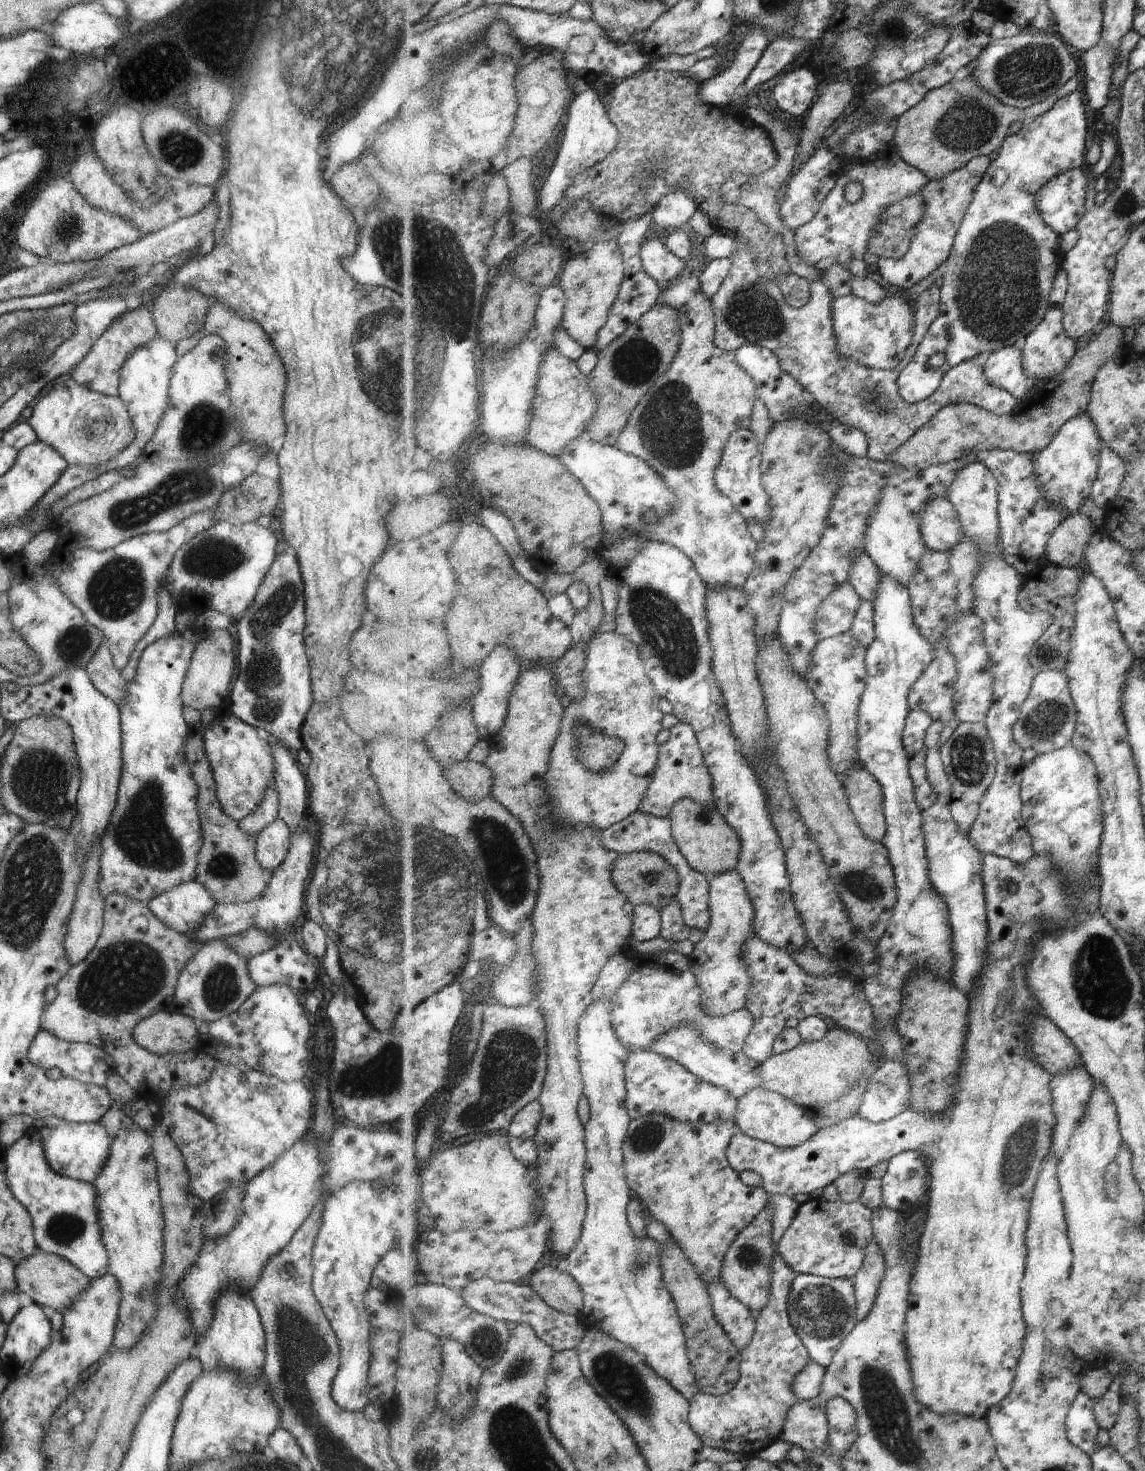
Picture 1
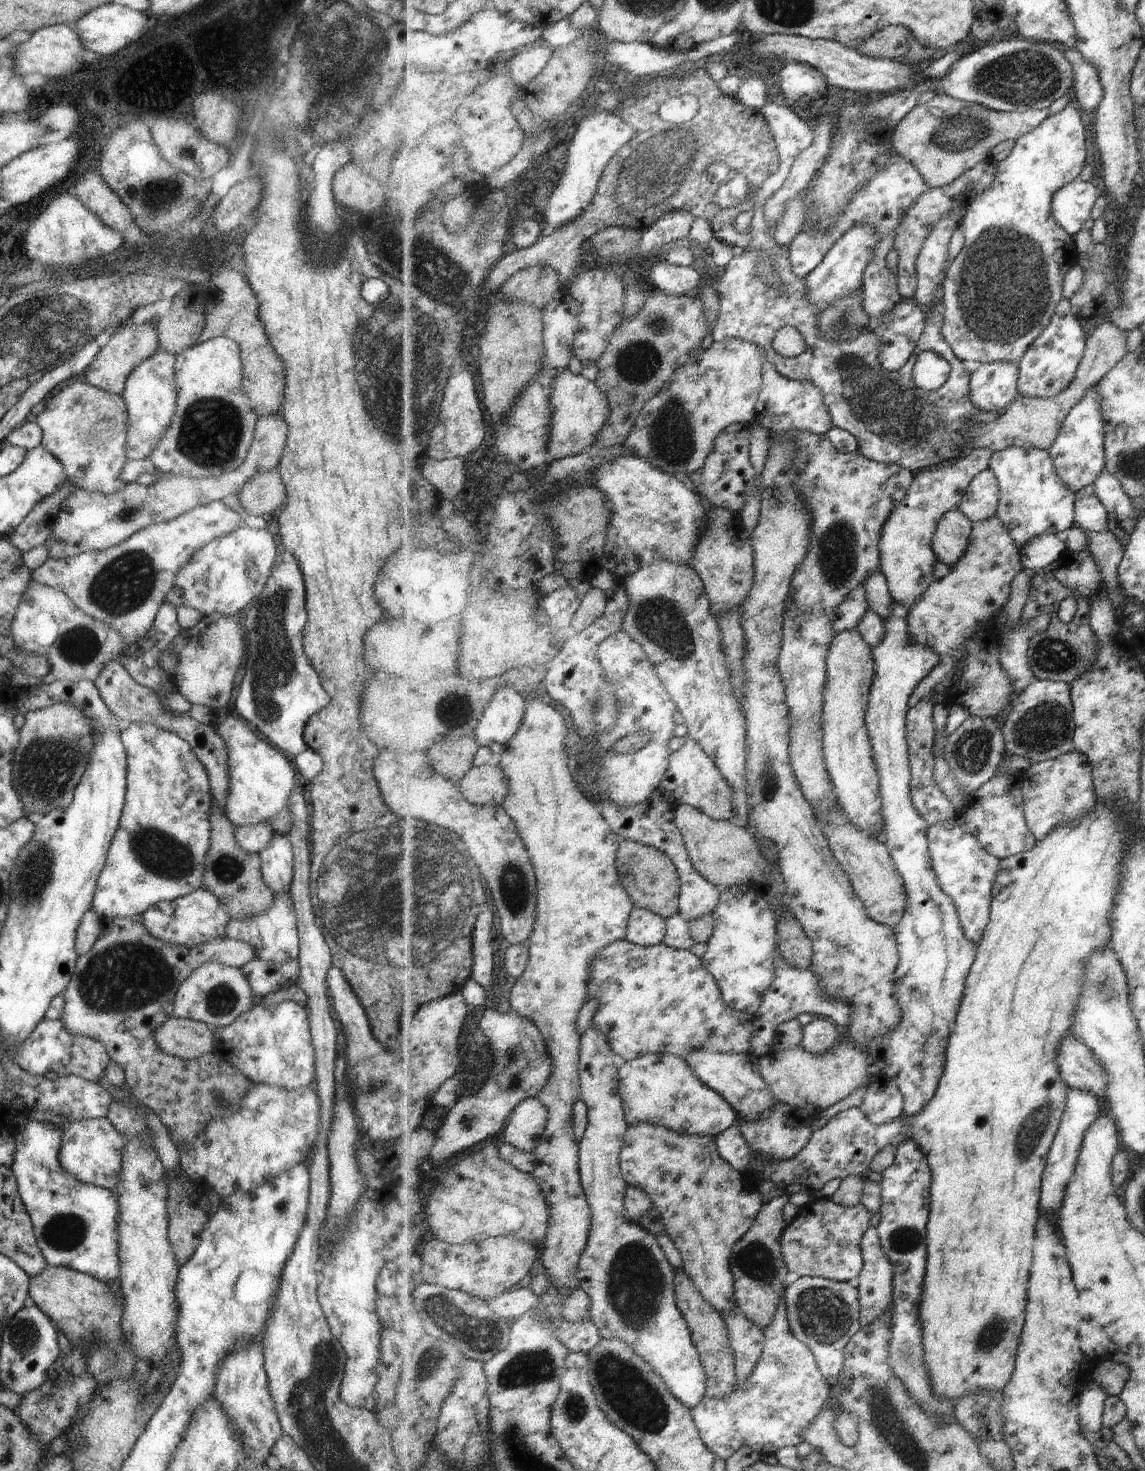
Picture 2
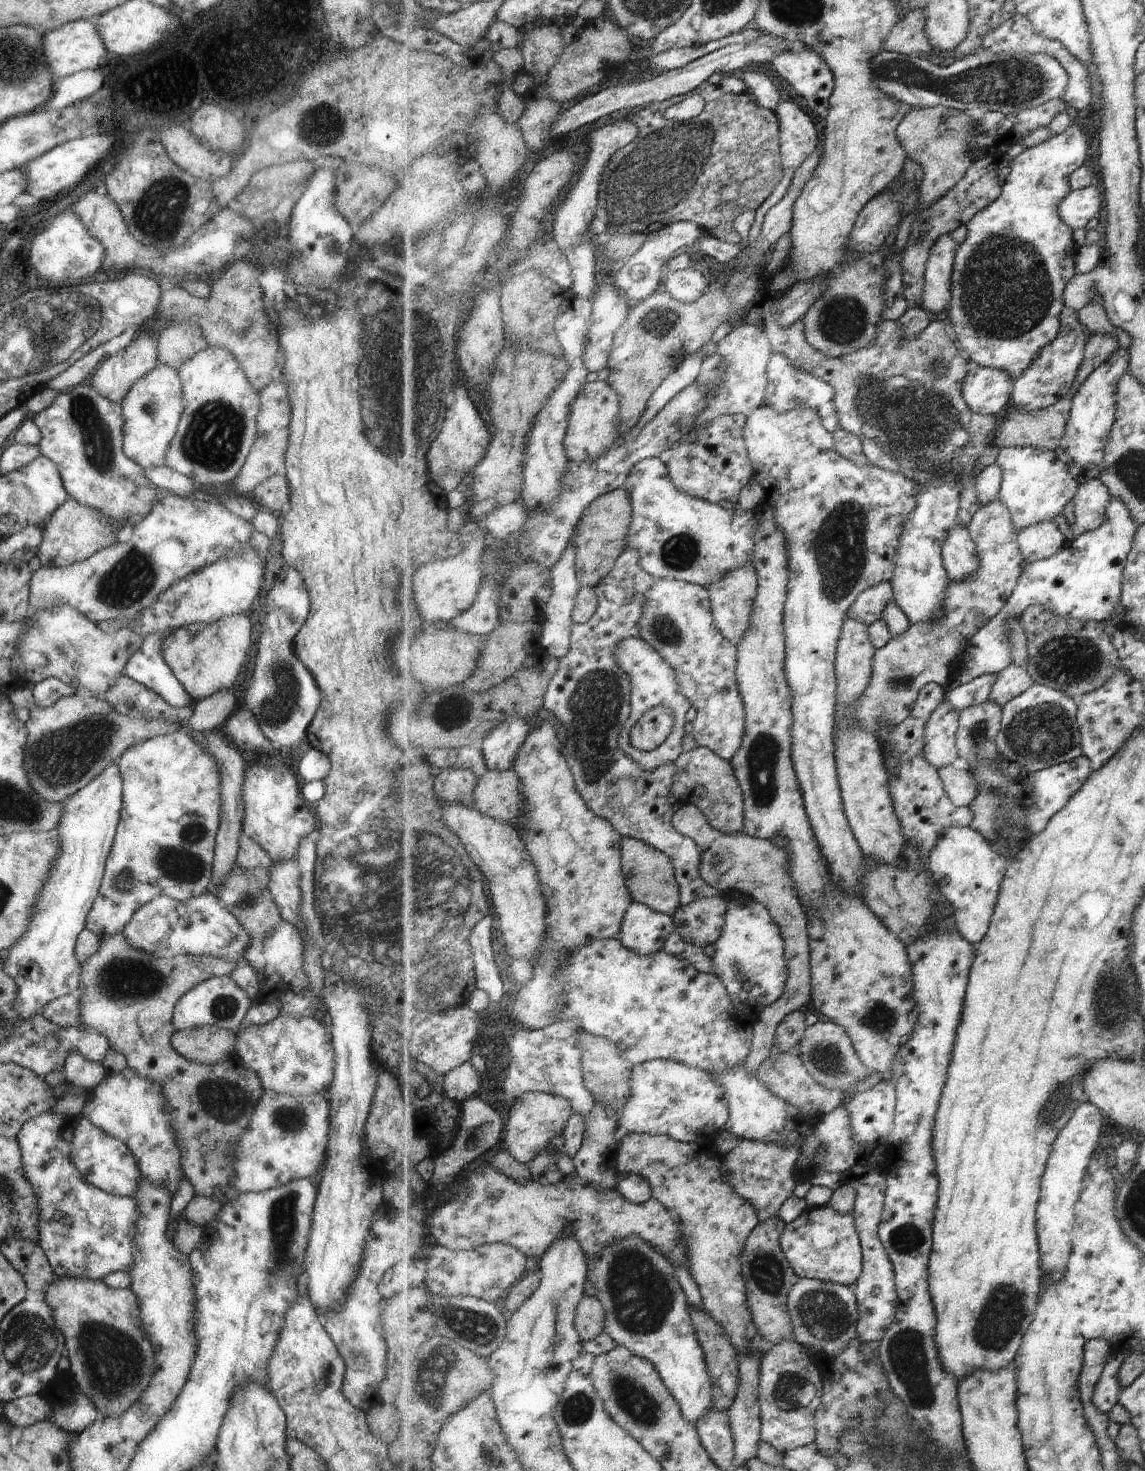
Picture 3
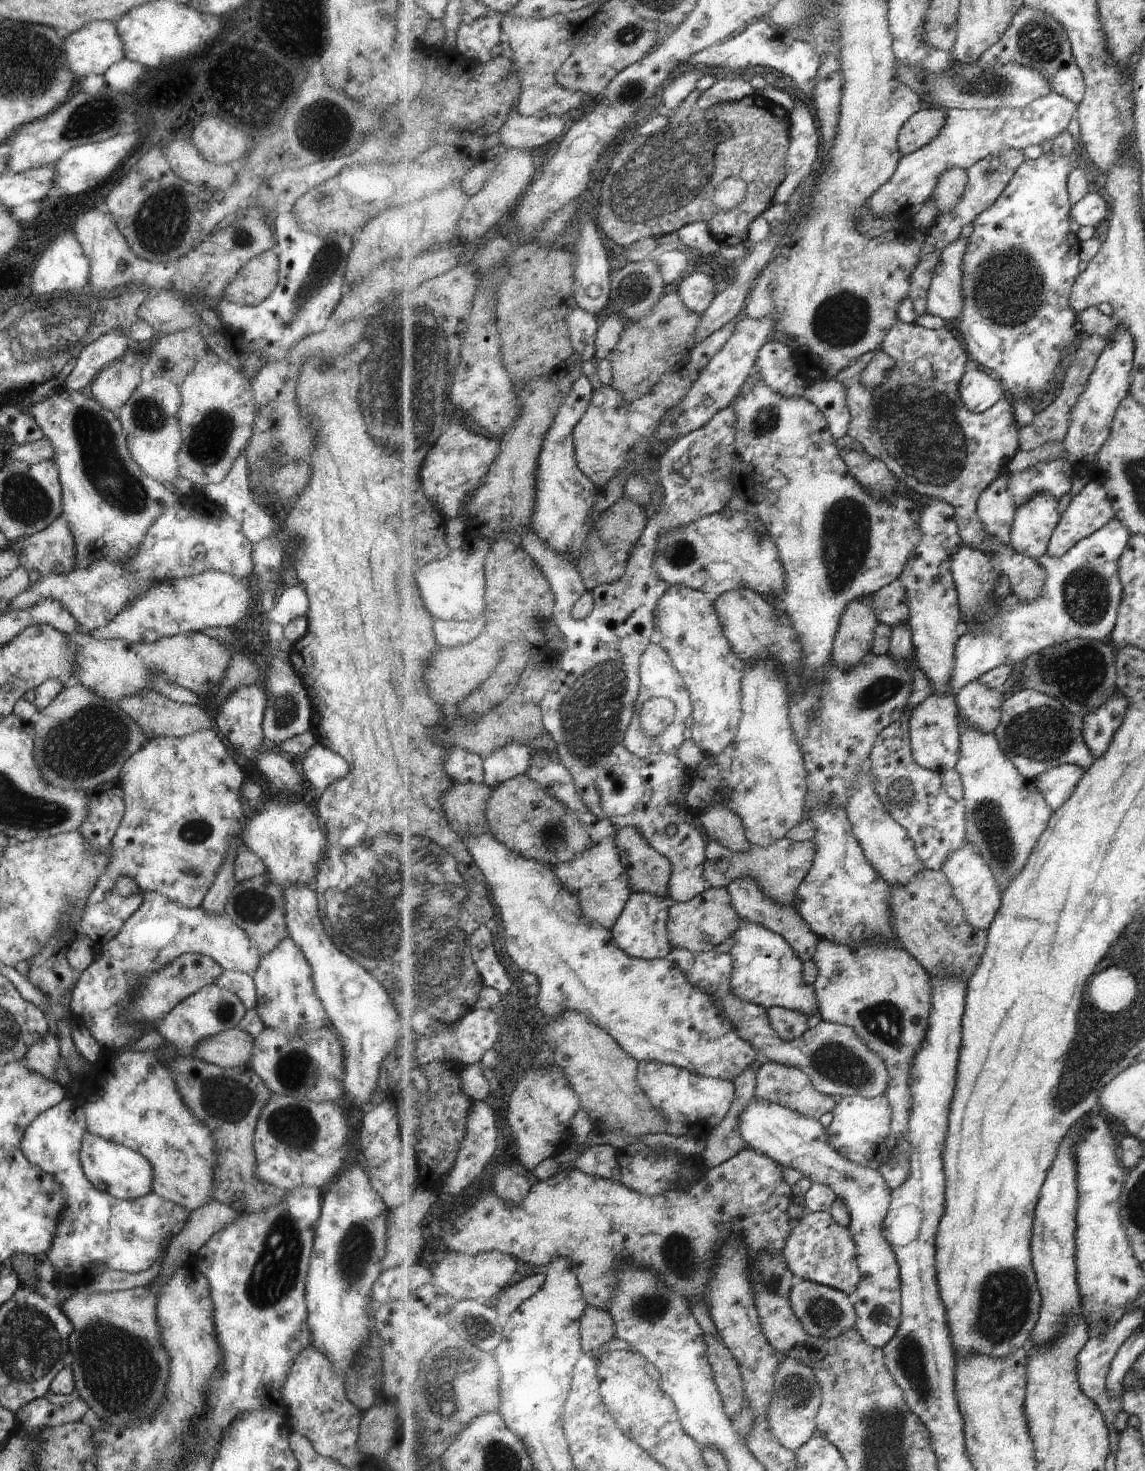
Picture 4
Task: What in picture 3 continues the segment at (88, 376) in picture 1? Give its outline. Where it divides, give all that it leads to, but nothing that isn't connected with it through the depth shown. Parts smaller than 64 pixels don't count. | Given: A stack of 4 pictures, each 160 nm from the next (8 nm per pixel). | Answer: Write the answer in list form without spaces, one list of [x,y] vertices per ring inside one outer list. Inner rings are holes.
[[[133,335],[125,348],[107,356],[91,376],[91,387],[113,403],[121,403],[137,378],[158,364],[155,342],[146,335]]]

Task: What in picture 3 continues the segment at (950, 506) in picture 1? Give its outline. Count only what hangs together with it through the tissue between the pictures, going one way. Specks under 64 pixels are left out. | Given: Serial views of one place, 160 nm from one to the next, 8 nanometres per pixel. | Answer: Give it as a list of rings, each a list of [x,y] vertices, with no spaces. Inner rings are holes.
[[[961,520],[949,530],[949,536],[943,544],[942,555],[952,582],[965,582],[981,566],[976,542],[972,540],[969,526],[965,526]]]

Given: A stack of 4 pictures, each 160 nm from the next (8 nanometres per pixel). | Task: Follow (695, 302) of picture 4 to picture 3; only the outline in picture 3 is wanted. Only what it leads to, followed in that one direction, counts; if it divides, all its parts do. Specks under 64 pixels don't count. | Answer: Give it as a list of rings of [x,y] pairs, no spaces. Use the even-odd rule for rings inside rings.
[[[689,268],[678,272],[665,270],[662,290],[684,302],[697,302],[708,291],[707,278],[699,272]]]

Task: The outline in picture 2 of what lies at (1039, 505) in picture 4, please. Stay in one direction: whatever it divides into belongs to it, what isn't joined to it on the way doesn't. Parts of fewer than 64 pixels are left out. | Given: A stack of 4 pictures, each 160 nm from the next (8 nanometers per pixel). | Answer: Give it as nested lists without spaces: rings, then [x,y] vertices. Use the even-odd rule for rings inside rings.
[[[1044,534],[1028,540],[1020,548],[1020,555],[1025,568],[1037,572],[1061,559],[1067,549],[1066,542],[1058,535]]]

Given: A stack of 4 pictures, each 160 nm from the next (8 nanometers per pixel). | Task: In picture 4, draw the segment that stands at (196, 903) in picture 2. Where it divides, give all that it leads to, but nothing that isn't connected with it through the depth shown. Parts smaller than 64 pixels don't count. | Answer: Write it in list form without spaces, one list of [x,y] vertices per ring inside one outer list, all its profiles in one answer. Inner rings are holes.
[[[147,892],[140,898],[139,907],[123,922],[119,933],[101,945],[97,958],[78,974],[69,996],[69,1013],[73,1017],[70,1024],[84,1024],[105,1052],[116,1052],[141,1038],[139,1027],[125,1022],[119,1012],[129,1004],[131,992],[149,972],[157,972],[177,956],[197,953],[211,958],[222,970],[253,974],[261,955],[247,934],[223,913],[205,912],[201,906],[183,908],[157,892]]]

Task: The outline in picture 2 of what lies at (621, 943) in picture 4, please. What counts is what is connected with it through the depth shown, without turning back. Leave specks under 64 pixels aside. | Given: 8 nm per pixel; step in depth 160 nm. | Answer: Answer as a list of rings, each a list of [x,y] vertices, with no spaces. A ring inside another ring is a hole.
[[[636,906],[629,917],[625,939],[642,947],[652,947],[664,942],[667,930],[665,917]]]

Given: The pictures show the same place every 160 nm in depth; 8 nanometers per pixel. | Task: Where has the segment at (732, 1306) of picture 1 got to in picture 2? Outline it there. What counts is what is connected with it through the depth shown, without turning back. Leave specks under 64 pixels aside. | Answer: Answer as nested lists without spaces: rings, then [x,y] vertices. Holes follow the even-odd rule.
[[[743,1312],[725,1319],[729,1329],[732,1349],[736,1353],[736,1373],[741,1387],[753,1374],[764,1351],[765,1335],[760,1326],[750,1321]]]

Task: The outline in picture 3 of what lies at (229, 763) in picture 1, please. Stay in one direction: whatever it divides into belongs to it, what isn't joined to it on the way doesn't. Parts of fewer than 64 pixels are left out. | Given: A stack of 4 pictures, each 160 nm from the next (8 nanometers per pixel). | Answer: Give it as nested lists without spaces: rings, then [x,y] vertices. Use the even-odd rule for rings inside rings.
[[[267,755],[247,760],[241,786],[241,830],[257,842],[272,862],[281,858],[294,859],[299,842],[305,836],[314,837],[315,820],[299,796],[299,788],[292,774],[281,763],[275,764]]]

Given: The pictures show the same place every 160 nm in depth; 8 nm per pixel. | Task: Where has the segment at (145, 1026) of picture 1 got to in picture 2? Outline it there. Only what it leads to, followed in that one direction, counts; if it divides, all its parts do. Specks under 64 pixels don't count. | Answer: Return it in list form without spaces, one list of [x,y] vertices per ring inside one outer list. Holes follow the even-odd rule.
[[[169,1017],[154,1031],[154,1039],[162,1053],[189,1060],[214,1051],[211,1026],[191,1019]]]

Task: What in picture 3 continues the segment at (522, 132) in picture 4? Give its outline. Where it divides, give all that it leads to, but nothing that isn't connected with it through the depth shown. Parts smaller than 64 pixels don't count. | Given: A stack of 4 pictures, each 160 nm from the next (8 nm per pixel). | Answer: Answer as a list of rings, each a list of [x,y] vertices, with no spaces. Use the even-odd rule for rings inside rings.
[[[763,36],[761,40],[755,40],[753,44],[739,44],[739,46],[725,46],[716,52],[707,54],[701,59],[692,61],[690,64],[682,68],[666,71],[660,76],[647,80],[647,82],[632,82],[630,84],[619,84],[609,89],[602,90],[592,96],[585,96],[578,101],[569,105],[569,110],[565,110],[561,116],[557,116],[555,124],[553,124],[553,138],[561,136],[561,134],[569,134],[575,130],[579,130],[581,126],[587,126],[591,122],[597,122],[617,110],[631,109],[632,112],[638,108],[643,108],[654,102],[664,102],[677,96],[688,96],[713,76],[713,74],[725,72],[740,73],[749,68],[770,67],[775,56],[779,56],[781,52],[798,52],[809,50],[807,44],[797,41],[789,41],[779,36]]]

